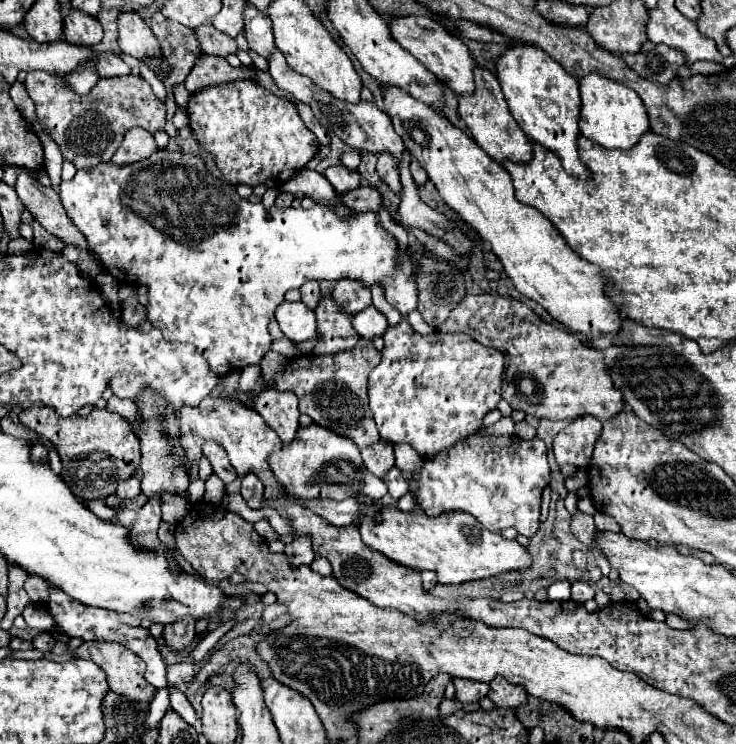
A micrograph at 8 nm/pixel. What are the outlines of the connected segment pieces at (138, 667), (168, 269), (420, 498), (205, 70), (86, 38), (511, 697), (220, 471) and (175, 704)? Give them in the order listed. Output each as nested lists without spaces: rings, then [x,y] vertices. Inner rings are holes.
[[[87,641],[75,649],[75,657],[89,659],[101,667],[107,675],[109,689],[123,697],[149,703],[155,693],[155,687],[149,685],[143,677],[145,661],[119,643]]]
[[[159,149],[155,151],[151,157],[133,163],[133,165],[115,165],[115,163],[101,163],[93,169],[81,169],[77,171],[73,163],[64,159],[62,168],[61,187],[59,187],[59,195],[61,195],[61,203],[69,215],[69,219],[73,219],[75,227],[85,235],[89,249],[101,259],[103,267],[107,273],[111,273],[117,281],[123,283],[141,283],[147,285],[147,295],[149,295],[149,305],[147,305],[147,321],[161,329],[163,337],[171,343],[191,343],[197,347],[197,351],[209,361],[211,369],[217,375],[225,375],[231,373],[235,369],[243,369],[247,365],[257,365],[263,355],[269,351],[271,345],[271,335],[267,331],[269,321],[273,321],[275,309],[277,305],[283,301],[283,295],[289,289],[299,289],[305,281],[315,279],[315,281],[339,281],[339,279],[355,279],[361,281],[363,285],[371,287],[373,283],[381,283],[385,298],[395,309],[399,309],[399,313],[405,317],[411,311],[417,309],[417,281],[415,281],[415,265],[413,265],[413,253],[418,249],[408,246],[405,251],[399,251],[399,243],[394,235],[385,231],[383,225],[379,223],[377,211],[363,211],[363,213],[351,213],[347,219],[339,217],[333,205],[323,205],[323,203],[315,203],[311,209],[281,209],[277,205],[273,205],[271,209],[265,209],[261,203],[249,203],[247,199],[243,199],[233,185],[213,177],[201,155],[193,155],[193,153],[181,153],[181,151],[169,151],[169,149]],[[161,177],[177,177],[175,183],[161,183]]]
[[[473,433],[457,441],[457,445],[451,445],[449,449],[435,453],[431,459],[425,459],[421,471],[409,475],[407,479],[415,503],[429,517],[437,517],[439,513],[447,511],[465,511],[493,533],[501,533],[507,527],[515,527],[521,535],[533,537],[541,525],[541,495],[551,481],[551,469],[547,463],[547,447],[539,437],[521,439],[515,435],[503,437]]]
[[[201,55],[199,61],[195,63],[195,67],[191,69],[191,73],[185,81],[185,87],[191,93],[197,93],[201,89],[223,85],[223,83],[233,83],[233,81],[239,81],[239,79],[255,81],[255,73],[251,73],[251,69],[245,69],[245,67],[235,69],[221,57]]]
[[[73,9],[63,19],[63,37],[75,45],[95,47],[103,39],[103,29],[97,17]]]
[[[495,677],[491,683],[491,689],[487,693],[487,697],[495,703],[495,707],[499,709],[515,709],[519,705],[523,705],[527,701],[527,693],[523,687],[519,685],[511,685],[505,681],[505,677]]]
[[[205,443],[203,445],[203,455],[207,457],[207,461],[211,463],[213,467],[213,473],[223,481],[223,483],[231,483],[237,479],[237,473],[235,469],[231,467],[225,451],[221,449],[221,445],[217,443]]]
[[[169,685],[169,697],[171,697],[171,709],[181,717],[185,719],[189,725],[195,725],[197,723],[197,717],[195,717],[195,709],[191,707],[191,703],[187,701],[187,697],[177,689],[177,687],[171,687]]]

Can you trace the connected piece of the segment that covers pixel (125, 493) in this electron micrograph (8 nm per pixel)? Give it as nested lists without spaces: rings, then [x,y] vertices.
[[[131,477],[131,479],[127,479],[127,481],[121,481],[121,483],[117,485],[117,491],[115,491],[115,495],[121,497],[121,499],[133,499],[133,497],[137,497],[139,493],[141,493],[141,487],[139,487],[137,477]]]

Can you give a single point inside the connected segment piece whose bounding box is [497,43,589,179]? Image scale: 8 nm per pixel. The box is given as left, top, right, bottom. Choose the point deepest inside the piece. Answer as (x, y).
(544, 99)

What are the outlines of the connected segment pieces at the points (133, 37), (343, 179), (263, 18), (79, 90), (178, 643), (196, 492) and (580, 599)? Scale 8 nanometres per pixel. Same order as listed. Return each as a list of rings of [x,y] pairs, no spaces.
[[[133,11],[133,13],[121,13],[119,15],[119,47],[139,59],[139,61],[147,61],[147,59],[161,59],[161,45],[157,41],[157,37],[153,35],[151,27]]]
[[[343,165],[329,167],[325,171],[325,177],[335,187],[337,193],[345,193],[345,191],[351,191],[351,189],[357,189],[359,187],[359,173],[357,171],[351,171],[351,169],[345,169]]]
[[[247,3],[247,9],[245,9],[245,37],[249,41],[249,47],[255,53],[269,59],[269,53],[275,49],[271,21],[269,21],[265,11],[257,11],[249,3]]]
[[[91,63],[83,65],[81,69],[77,69],[77,71],[73,71],[71,75],[65,77],[65,85],[69,89],[73,89],[77,95],[89,93],[97,81],[99,81],[99,75],[95,73],[95,69],[93,69]]]
[[[185,619],[185,621],[179,621],[179,623],[167,625],[163,629],[163,639],[165,639],[169,651],[173,651],[173,653],[181,653],[185,649],[189,651],[191,643],[195,639],[195,623],[193,623],[193,619]]]
[[[197,479],[190,483],[187,494],[189,496],[189,500],[192,504],[201,500],[205,493],[205,482],[201,481],[201,479]]]
[[[575,581],[573,587],[571,587],[571,591],[573,591],[571,599],[577,601],[577,603],[585,603],[587,599],[593,599],[593,595],[595,595],[593,587],[589,583],[585,583],[585,581]]]

